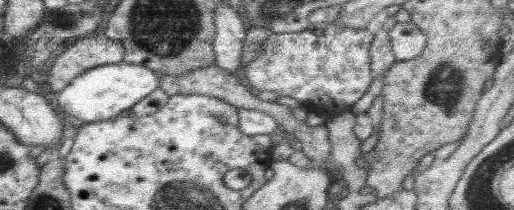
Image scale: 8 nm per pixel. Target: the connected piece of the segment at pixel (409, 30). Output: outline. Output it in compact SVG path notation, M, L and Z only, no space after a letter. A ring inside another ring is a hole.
M412 22L397 23L388 33L396 62L418 57L427 45L427 36Z

